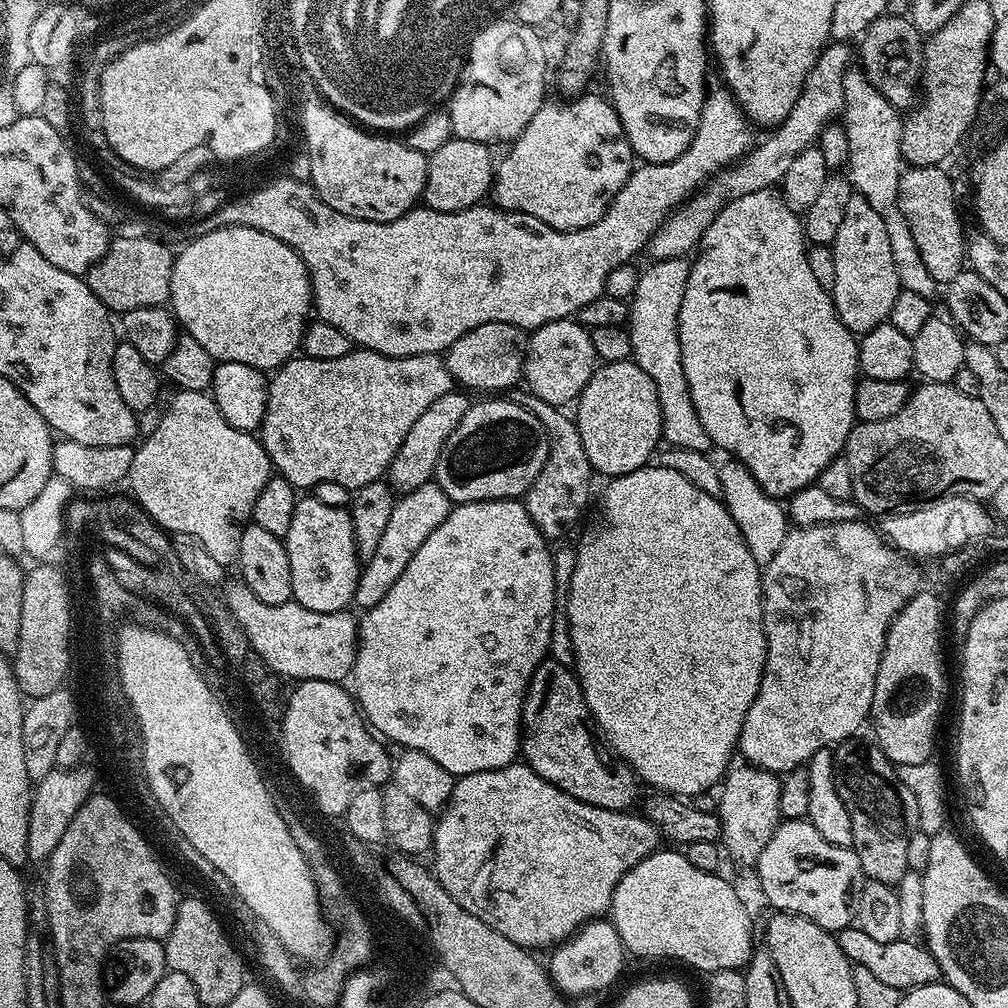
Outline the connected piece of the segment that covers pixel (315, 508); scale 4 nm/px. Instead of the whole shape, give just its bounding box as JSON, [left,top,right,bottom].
[282,498,362,612]

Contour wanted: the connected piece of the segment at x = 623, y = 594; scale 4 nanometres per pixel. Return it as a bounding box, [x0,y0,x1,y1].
[562,466,768,798]

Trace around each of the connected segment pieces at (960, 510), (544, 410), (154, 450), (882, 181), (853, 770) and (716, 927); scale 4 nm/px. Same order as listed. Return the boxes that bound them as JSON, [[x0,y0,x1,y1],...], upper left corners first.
[[878,496,993,558],[510,386,592,542],[126,392,274,565],[842,70,938,297],[834,738,920,886],[610,850,752,974]]

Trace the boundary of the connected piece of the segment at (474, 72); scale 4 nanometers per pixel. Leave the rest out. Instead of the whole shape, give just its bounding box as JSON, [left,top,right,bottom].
[447,18,550,145]

